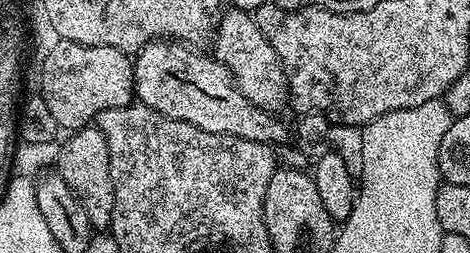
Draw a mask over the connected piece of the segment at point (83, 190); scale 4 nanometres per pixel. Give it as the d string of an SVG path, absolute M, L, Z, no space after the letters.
M97 125L81 127L67 139L70 140L58 151L57 174L62 175L64 181L68 181L68 189L72 189L72 193L76 193L76 197L84 205L84 213L88 213L88 221L95 232L105 232L112 221L116 201L108 141Z

